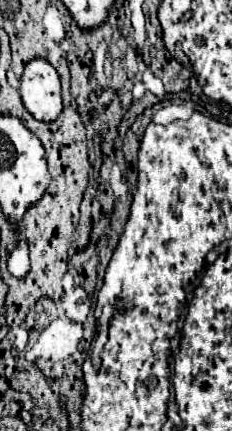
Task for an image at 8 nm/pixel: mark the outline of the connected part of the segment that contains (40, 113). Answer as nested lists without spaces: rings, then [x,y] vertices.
[[[35,58],[25,66],[19,94],[35,120],[53,122],[63,110],[59,74],[43,58]]]

